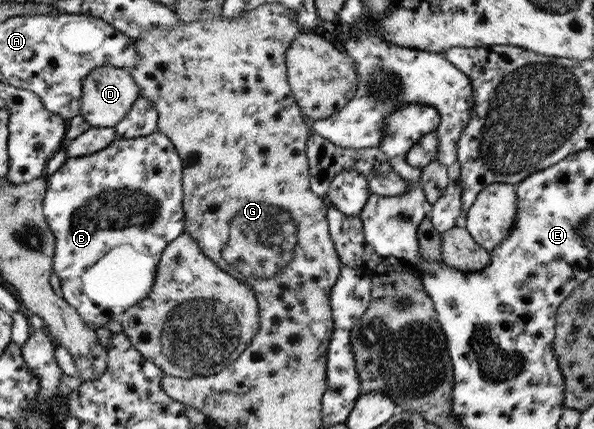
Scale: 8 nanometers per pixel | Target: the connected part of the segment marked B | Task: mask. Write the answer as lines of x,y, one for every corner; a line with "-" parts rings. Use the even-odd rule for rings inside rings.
160,131
153,132
148,136
141,136
138,138
117,138
112,141
106,149
81,157
68,157
67,161
50,176
45,176
47,180
46,185
46,201
43,203
43,211
46,212
46,221
50,224
51,230
55,234
55,256
54,256
54,272
58,275
61,282
61,289
63,290
63,298
71,304
76,311
84,318
84,323
91,326
93,331
100,326
106,327
108,322
113,319
118,319
120,315
126,313
132,306
139,305
152,290
157,266
160,262
161,256
164,253
166,246
184,234
185,230
185,213
182,210
182,194
180,194
180,178
182,178
182,161
176,150
175,143
171,138
-
130,244
130,248
134,250
142,250
142,256
134,256
134,262
122,262
122,266
114,266
114,274
110,276
82,276
88,268
94,268
106,254
110,254
116,246
126,246

